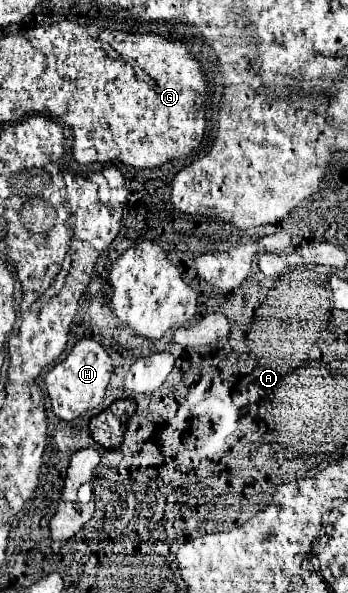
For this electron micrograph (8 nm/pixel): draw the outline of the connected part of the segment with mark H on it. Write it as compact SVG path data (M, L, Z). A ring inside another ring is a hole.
M80 340L74 344L70 354L58 362L50 372L46 372L44 382L52 402L52 410L60 420L74 420L90 408L96 408L104 398L108 380L112 372L112 360L106 350L94 340Z

